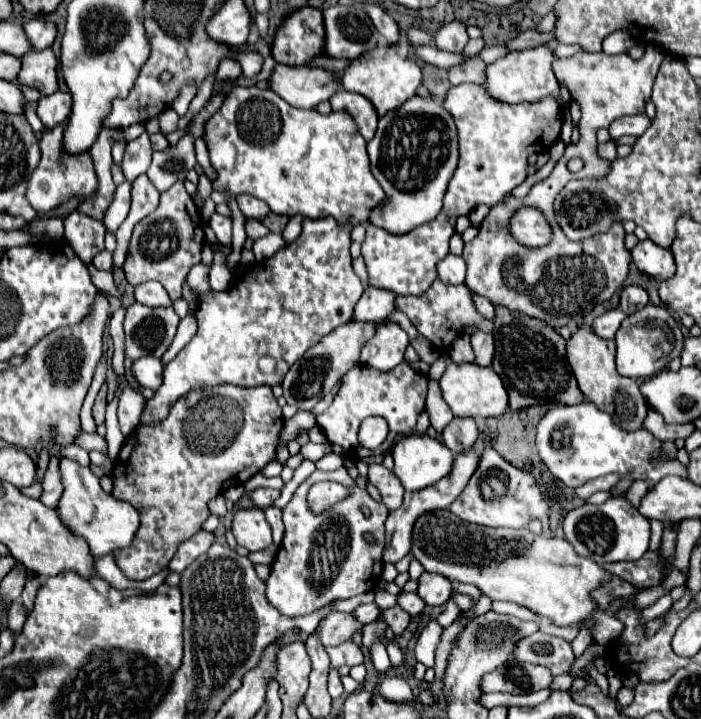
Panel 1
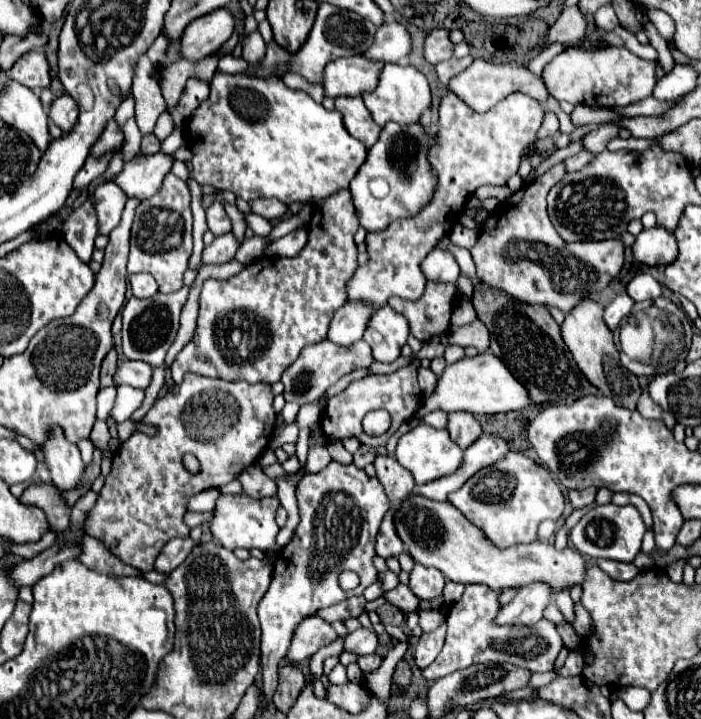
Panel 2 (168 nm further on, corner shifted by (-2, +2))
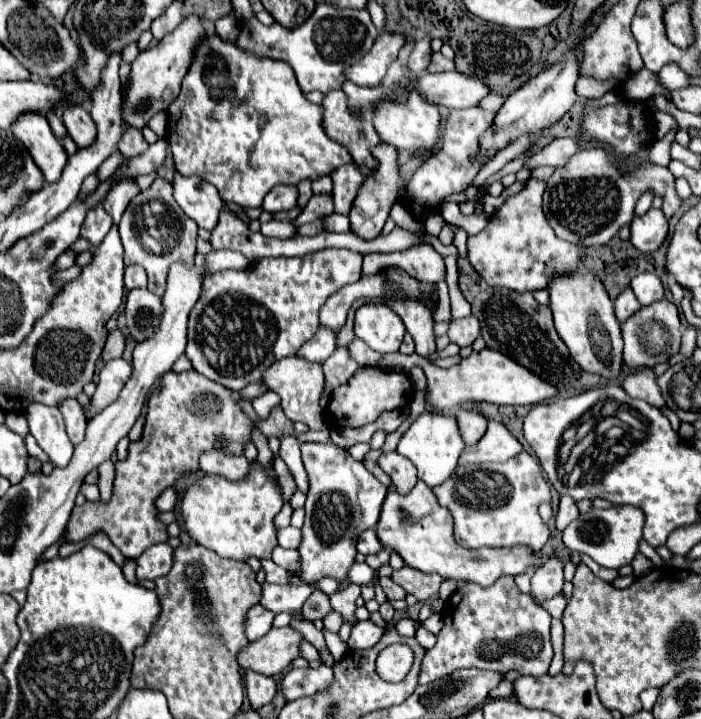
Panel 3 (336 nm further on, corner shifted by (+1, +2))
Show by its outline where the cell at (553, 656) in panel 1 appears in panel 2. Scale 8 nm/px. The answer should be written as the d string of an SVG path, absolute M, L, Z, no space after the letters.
M468 584L462 598L450 606L446 622L448 634L442 652L438 658L422 670L426 680L438 680L446 674L452 674L460 668L468 668L478 662L508 662L520 668L528 668L532 672L548 672L552 670L558 652L562 650L562 638L556 626L548 620L540 620L534 626L494 626L492 620L500 610L498 604L500 592L484 586L484 584Z

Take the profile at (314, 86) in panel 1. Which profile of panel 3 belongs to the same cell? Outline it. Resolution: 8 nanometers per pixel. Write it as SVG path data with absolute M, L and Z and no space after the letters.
M381 32L369 50L357 64L347 68L347 78L357 86L379 86L389 64L399 56L399 50L405 46L405 34L399 32Z

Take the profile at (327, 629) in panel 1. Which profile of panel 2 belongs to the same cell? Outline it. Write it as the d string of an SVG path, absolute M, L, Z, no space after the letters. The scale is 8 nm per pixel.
M310 616L298 624L290 650L286 654L286 660L298 664L304 658L310 658L322 646L332 644L336 638L338 638L338 634L330 622L326 622L320 616Z

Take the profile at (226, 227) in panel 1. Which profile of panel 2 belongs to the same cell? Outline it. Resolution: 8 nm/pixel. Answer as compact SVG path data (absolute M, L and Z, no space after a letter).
M218 200L206 210L206 216L208 216L208 228L212 230L214 236L222 236L224 232L232 230L232 222L226 216L224 208L218 204Z

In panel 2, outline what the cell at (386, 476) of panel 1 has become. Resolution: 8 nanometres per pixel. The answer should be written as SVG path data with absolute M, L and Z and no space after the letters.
M390 454L388 456L376 456L374 468L376 468L376 476L382 482L384 492L392 504L402 502L404 496L408 496L412 492L414 478L406 468L402 468L398 464L398 460L394 456L390 456Z

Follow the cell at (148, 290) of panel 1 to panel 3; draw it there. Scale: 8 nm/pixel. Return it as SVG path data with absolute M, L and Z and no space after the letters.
M127 266L125 268L125 288L145 288L147 286L147 274L141 266Z

